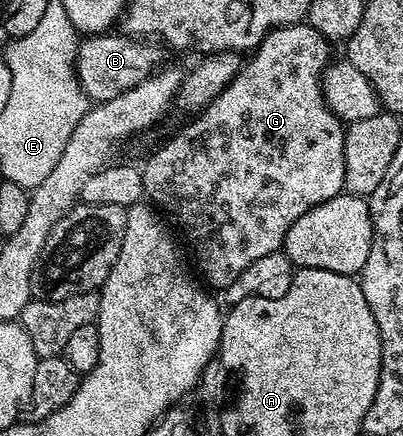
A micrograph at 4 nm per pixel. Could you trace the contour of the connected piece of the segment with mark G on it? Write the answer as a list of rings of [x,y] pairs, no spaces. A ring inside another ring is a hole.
[[[308,23],[285,25],[272,30],[262,40],[261,45],[243,60],[242,68],[238,70],[232,83],[228,83],[228,87],[224,87],[224,91],[220,91],[220,95],[216,95],[216,99],[212,99],[212,103],[208,103],[206,108],[190,119],[190,122],[167,145],[160,146],[147,159],[146,165],[141,166],[145,196],[163,214],[171,213],[178,220],[183,235],[190,240],[190,245],[194,248],[194,257],[198,260],[199,270],[197,269],[197,272],[199,274],[202,272],[218,288],[218,291],[225,290],[226,286],[234,282],[236,275],[240,275],[240,271],[252,267],[252,263],[256,263],[256,259],[264,259],[264,255],[279,252],[288,235],[288,227],[292,227],[292,223],[296,223],[296,219],[300,219],[300,215],[304,215],[304,211],[332,199],[336,194],[345,190],[344,139],[346,138],[346,125],[326,106],[322,86],[319,84],[322,80],[322,72],[326,70],[332,60],[330,49],[332,49],[331,42],[322,37],[320,31],[316,31]]]

